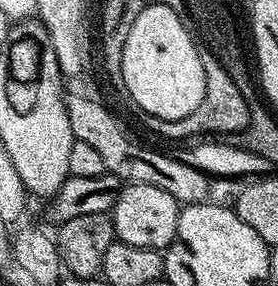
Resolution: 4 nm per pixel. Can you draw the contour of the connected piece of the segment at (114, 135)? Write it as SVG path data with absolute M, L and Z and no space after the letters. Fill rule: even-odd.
M83 93L66 94L65 108L67 119L71 121L71 133L74 139L87 141L87 145L93 146L99 157L103 157L103 165L106 172L120 177L122 184L138 183L139 185L155 185L155 189L163 189L163 193L171 193L178 204L204 203L210 198L210 176L205 172L195 169L186 163L184 158L173 155L164 155L161 151L152 151L141 143L125 136L118 117L106 104L99 101L91 101Z

